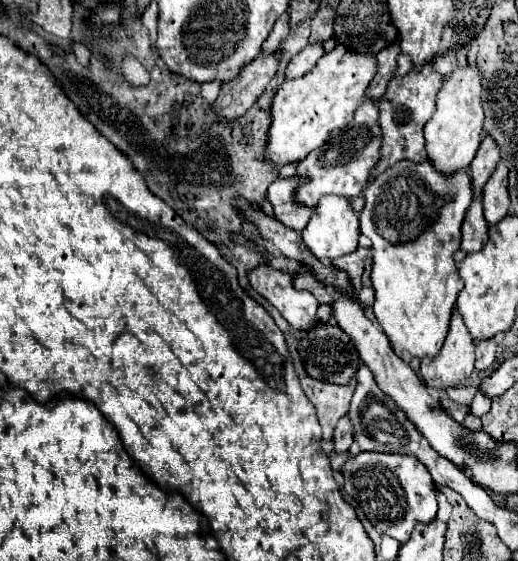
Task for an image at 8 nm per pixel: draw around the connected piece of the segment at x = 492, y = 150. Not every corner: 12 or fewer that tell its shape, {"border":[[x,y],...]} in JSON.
{"border":[[486,134],[472,164],[474,196],[500,160],[500,148]]}

